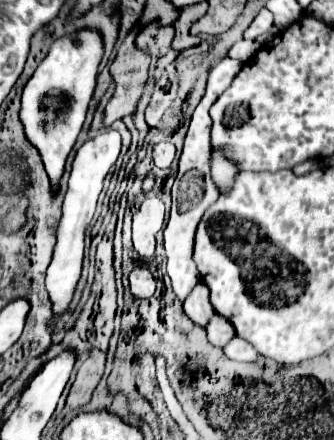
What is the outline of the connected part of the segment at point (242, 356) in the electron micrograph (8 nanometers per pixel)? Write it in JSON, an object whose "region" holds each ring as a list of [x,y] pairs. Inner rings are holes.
{"region":[[[234,336],[230,340],[230,344],[224,348],[224,352],[226,352],[228,358],[239,362],[252,362],[259,356],[253,346],[250,346],[246,340],[242,340],[238,336]]]}

